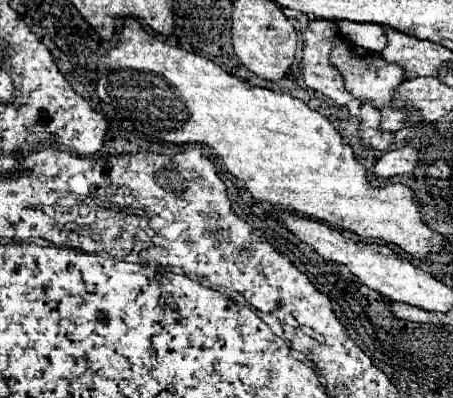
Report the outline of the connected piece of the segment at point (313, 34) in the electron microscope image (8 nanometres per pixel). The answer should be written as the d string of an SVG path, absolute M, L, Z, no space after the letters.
M327 19L311 21L305 31L305 51L303 51L303 81L309 89L315 89L335 101L337 105L347 105L353 97L345 91L341 83L341 73L329 63L329 51L339 37L337 25Z

